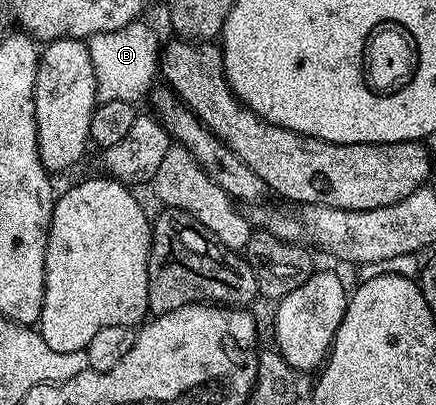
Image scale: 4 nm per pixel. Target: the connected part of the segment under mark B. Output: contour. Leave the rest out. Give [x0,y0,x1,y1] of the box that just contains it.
[89,20,162,103]

